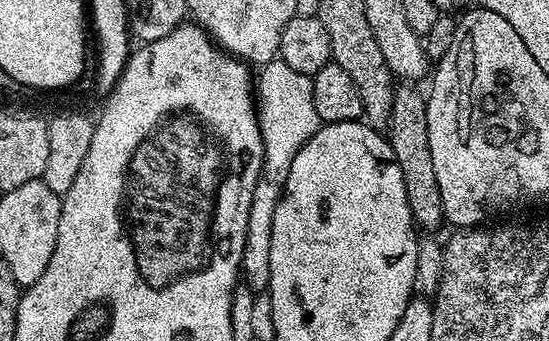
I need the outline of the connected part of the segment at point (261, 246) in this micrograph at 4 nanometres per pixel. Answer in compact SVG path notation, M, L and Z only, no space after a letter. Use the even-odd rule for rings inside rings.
M281 57L260 67L256 75L256 106L258 124L264 145L264 157L256 189L252 189L252 209L248 209L248 237L244 245L241 278L252 292L265 292L270 286L270 266L268 253L272 249L272 213L282 196L292 160L300 153L302 146L323 126L322 118L316 113L312 102L312 78L304 73L296 73Z

